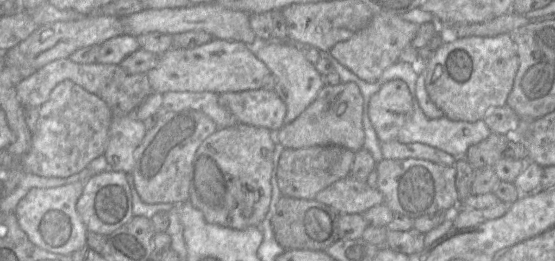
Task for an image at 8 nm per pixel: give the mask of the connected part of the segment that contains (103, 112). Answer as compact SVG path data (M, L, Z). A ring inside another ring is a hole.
M65 80L51 92L48 100L40 106L37 126L31 137L31 145L21 158L22 169L44 177L69 177L82 171L92 160L103 155L109 137L113 111L97 95L88 92L78 84Z

